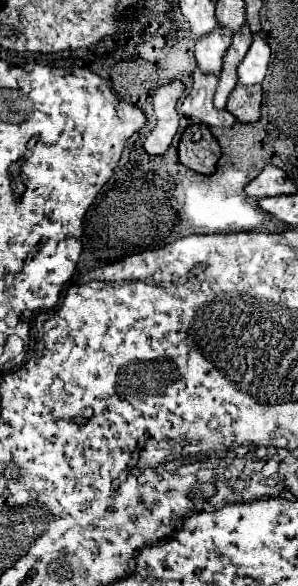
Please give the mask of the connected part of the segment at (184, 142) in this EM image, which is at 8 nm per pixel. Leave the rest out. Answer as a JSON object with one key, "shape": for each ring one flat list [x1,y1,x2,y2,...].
{"shape":[[190,124,180,138,178,154,180,154,180,162,190,170,200,174,214,174,216,162,222,152,218,140,212,136,212,132,206,126]]}

